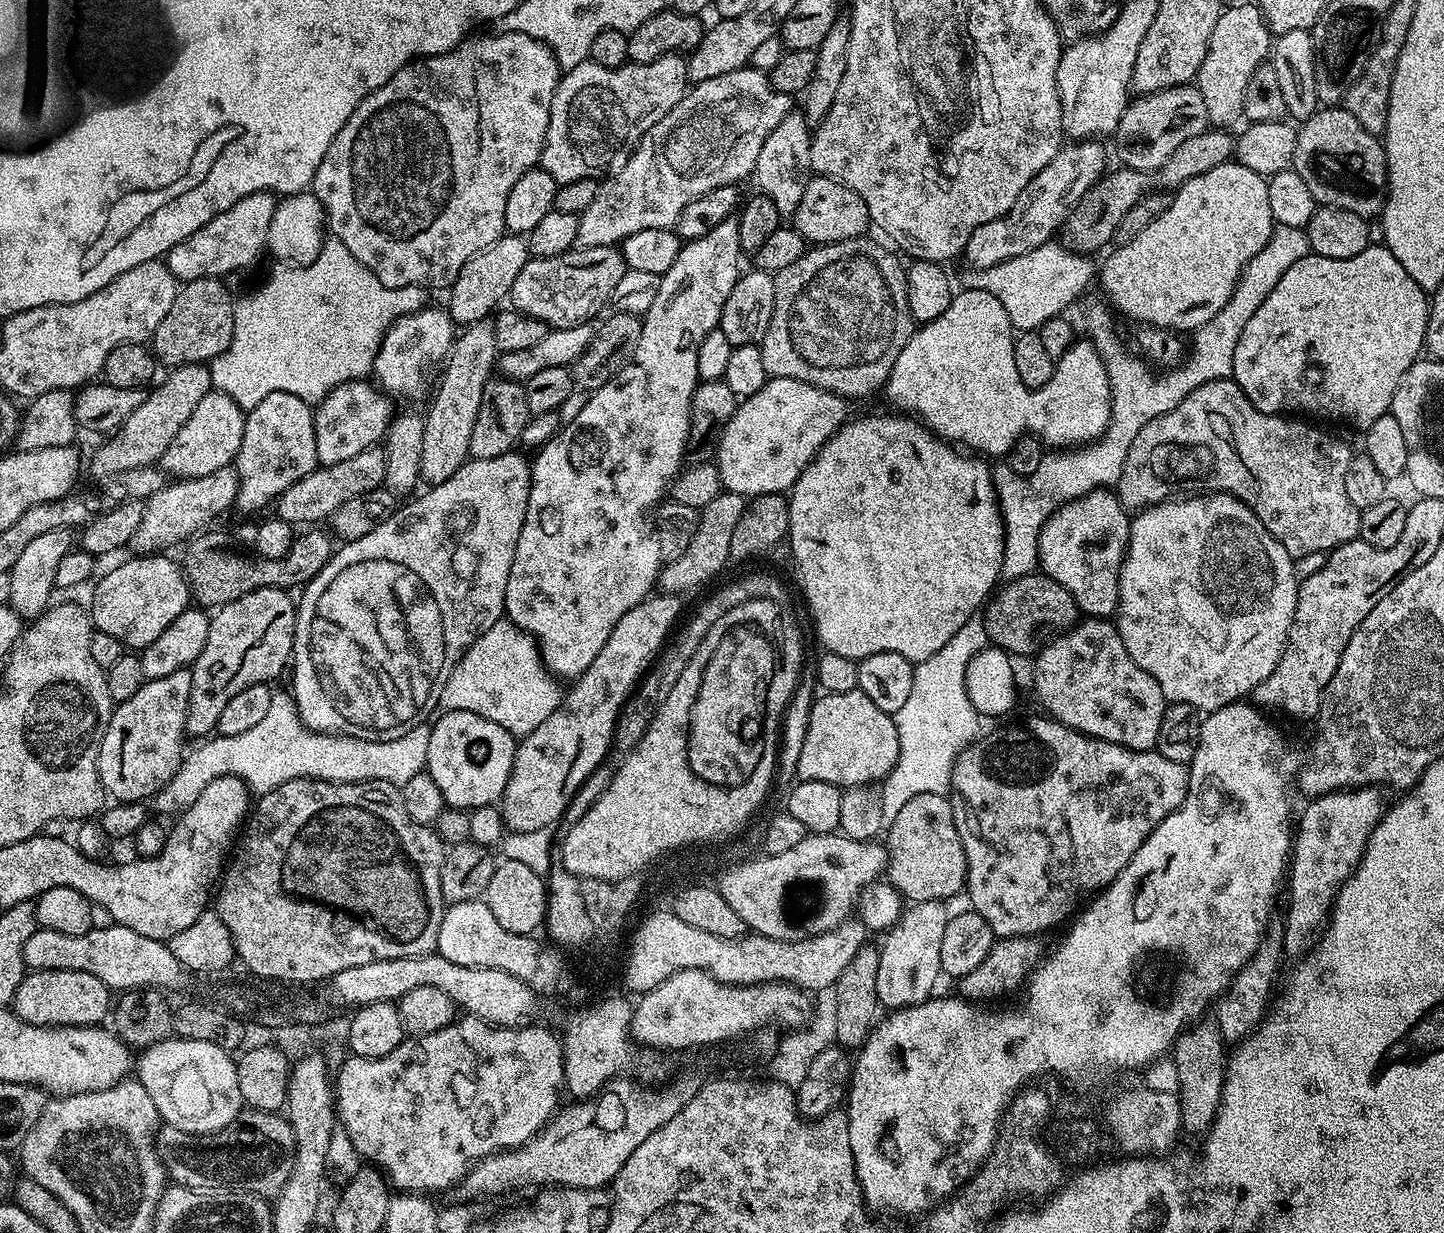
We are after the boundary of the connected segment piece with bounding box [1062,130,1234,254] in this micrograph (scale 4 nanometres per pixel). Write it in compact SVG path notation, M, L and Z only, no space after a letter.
M1209 130L1190 138L1167 162L1155 172L1139 172L1133 168L1117 167L1117 172L1109 171L1097 180L1094 187L1082 198L1082 202L1064 221L1062 240L1073 252L1096 254L1099 248L1107 249L1112 235L1120 228L1123 220L1127 221L1132 214L1133 206L1139 200L1156 190L1175 190L1182 187L1190 178L1198 178L1198 174L1206 174L1206 170L1214 170L1214 166L1229 163L1234 156L1234 136L1228 130Z

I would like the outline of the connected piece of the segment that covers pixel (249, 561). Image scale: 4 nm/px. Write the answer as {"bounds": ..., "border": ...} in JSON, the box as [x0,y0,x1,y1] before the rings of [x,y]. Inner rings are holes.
{"bounds":[182,530,334,610],"border":[[[205,530],[187,541],[188,553],[182,559],[185,576],[188,577],[190,596],[197,605],[215,610],[221,604],[229,604],[242,594],[250,594],[263,588],[299,589],[313,580],[326,567],[334,551],[334,540],[327,531],[304,530],[297,535],[288,553],[282,558],[262,558],[251,551],[243,552],[232,545],[232,540],[224,532]]]}

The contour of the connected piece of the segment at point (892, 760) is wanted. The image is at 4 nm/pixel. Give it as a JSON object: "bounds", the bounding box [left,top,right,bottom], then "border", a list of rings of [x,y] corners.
{"bounds":[796,688,897,790],"border":[[[859,688],[846,694],[824,694],[813,701],[809,729],[798,757],[796,775],[800,780],[830,782],[841,790],[872,786],[889,776],[897,762],[895,719],[878,710]]]}

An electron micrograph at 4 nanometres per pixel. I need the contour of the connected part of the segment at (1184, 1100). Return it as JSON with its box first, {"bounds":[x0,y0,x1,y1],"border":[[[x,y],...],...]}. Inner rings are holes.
{"bounds":[1174,1023,1226,1137],"border":[[[1201,1023],[1195,1030],[1181,1035],[1174,1048],[1176,1056],[1176,1080],[1180,1083],[1180,1113],[1182,1128],[1192,1136],[1207,1137],[1211,1132],[1216,1116],[1219,1114],[1220,1102],[1224,1098],[1224,1078],[1226,1075],[1226,1041],[1215,1023]]]}

